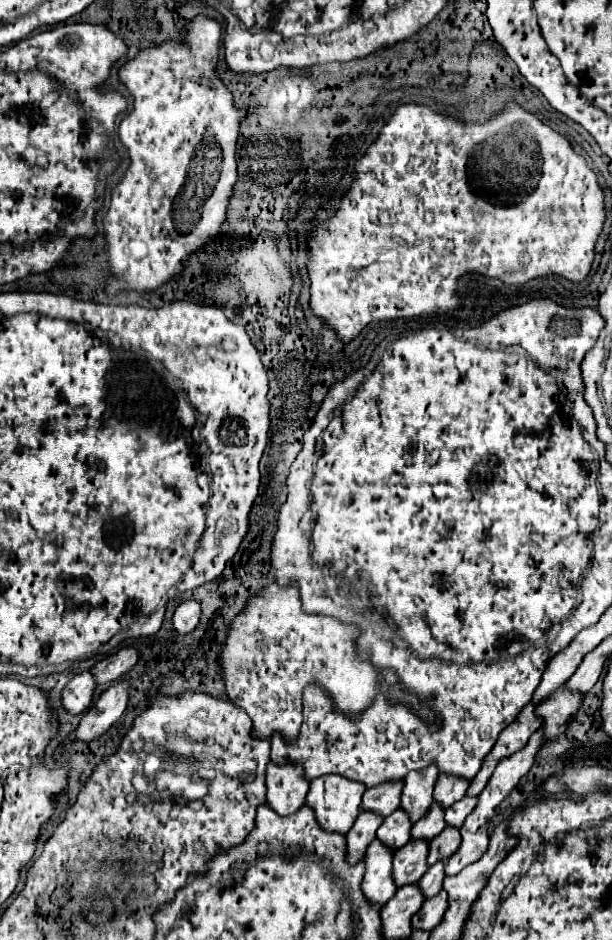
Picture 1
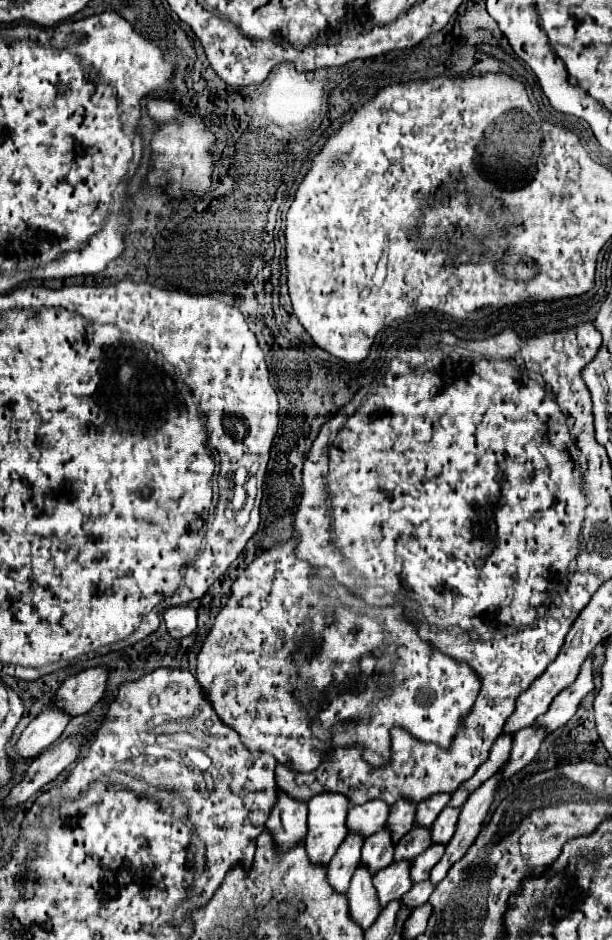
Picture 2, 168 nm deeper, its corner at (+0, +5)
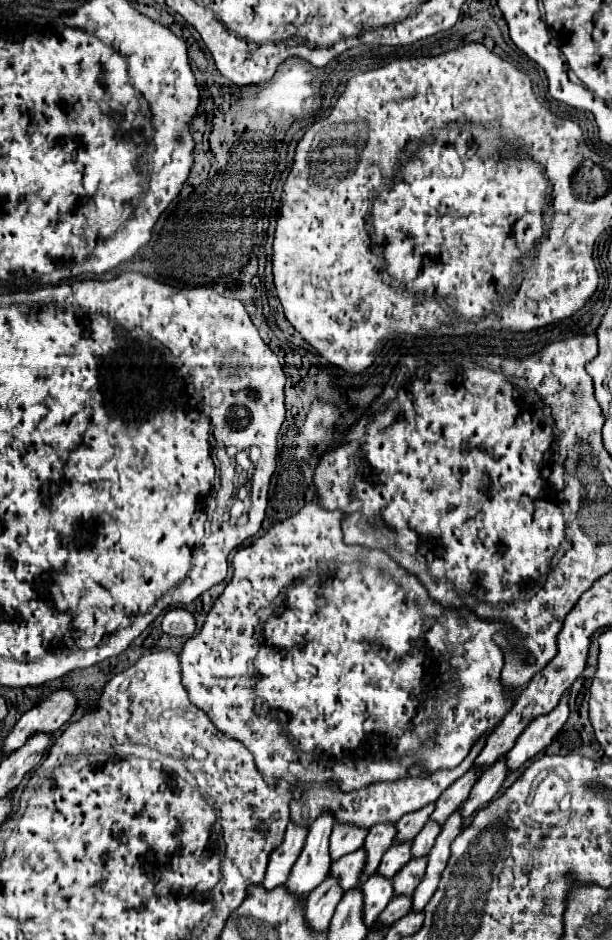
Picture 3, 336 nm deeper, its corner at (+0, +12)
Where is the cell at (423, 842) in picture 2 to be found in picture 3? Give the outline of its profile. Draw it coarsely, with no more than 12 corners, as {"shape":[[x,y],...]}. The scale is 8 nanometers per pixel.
{"shape":[[410,843],[390,847],[382,857],[378,873],[392,879],[412,859]]}

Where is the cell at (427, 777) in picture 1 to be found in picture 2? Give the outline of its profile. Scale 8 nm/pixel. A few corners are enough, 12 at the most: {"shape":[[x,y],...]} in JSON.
{"shape":[[400,798],[386,824],[398,842],[416,822],[416,804]]}

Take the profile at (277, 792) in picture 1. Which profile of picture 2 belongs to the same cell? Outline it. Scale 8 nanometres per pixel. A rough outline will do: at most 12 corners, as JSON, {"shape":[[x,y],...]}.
{"shape":[[276,792],[266,820],[278,850],[306,836],[306,802]]}

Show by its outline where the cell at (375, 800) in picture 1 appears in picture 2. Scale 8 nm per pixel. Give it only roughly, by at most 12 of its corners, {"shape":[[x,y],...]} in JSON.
{"shape":[[380,798],[352,806],[348,830],[362,836],[386,826],[390,806]]}

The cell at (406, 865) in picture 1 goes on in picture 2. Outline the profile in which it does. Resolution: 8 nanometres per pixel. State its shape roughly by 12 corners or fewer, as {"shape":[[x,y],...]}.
{"shape":[[410,860],[374,874],[382,906],[412,888]]}

